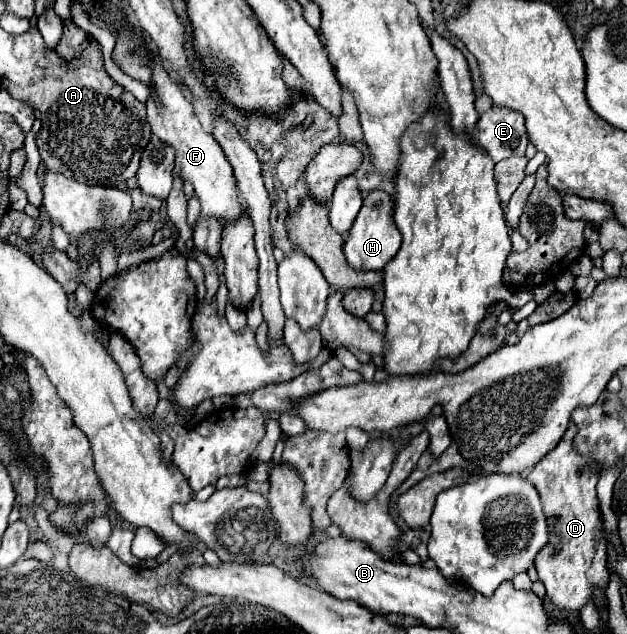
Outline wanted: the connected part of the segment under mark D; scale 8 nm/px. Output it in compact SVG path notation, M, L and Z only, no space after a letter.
M569 423L559 445L547 453L527 475L527 481L535 485L543 511L547 515L549 531L553 531L553 547L545 545L535 559L537 575L547 589L547 597L567 611L579 611L587 601L591 601L591 589L605 589L609 581L607 571L607 549L605 531L601 529L601 511L595 493L599 479L597 465L585 461L577 449L573 449L573 437L577 435L577 425Z

